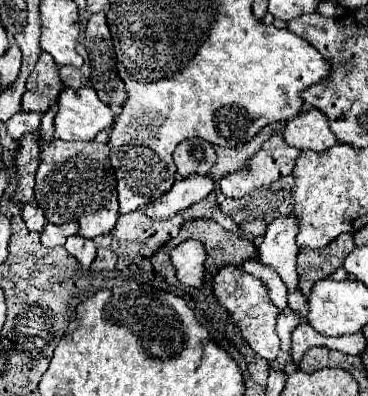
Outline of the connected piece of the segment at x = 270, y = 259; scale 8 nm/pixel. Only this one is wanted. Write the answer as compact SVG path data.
M295 213L281 215L267 227L263 243L259 247L259 261L275 267L287 289L297 287L297 271L295 271L295 259L299 253L299 245L295 241L297 233L299 233L299 217Z

